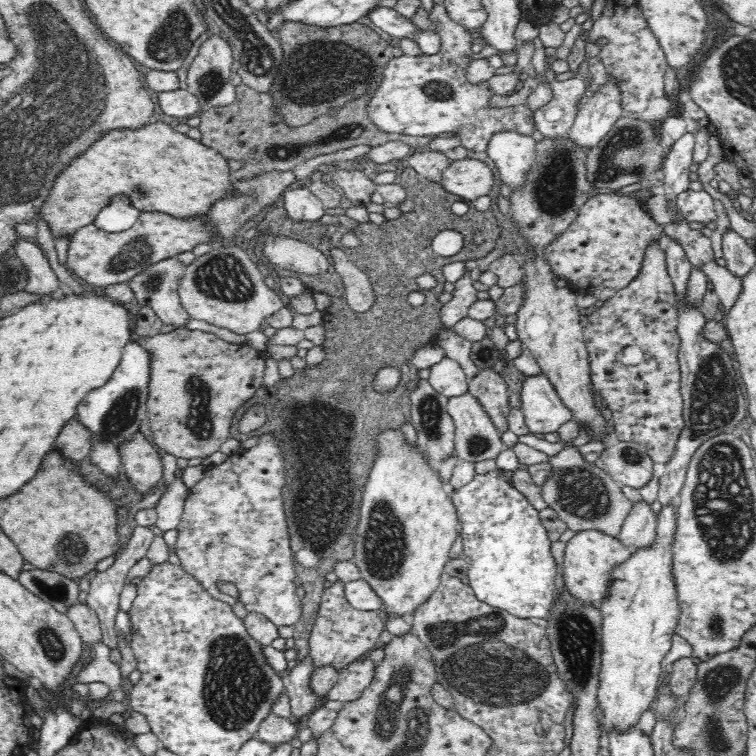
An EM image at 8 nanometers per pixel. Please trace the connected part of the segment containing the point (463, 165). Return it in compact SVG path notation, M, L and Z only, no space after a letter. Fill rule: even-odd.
M469 156L465 160L452 161L442 173L440 183L444 190L461 196L466 202L475 201L490 194L494 175L484 162Z

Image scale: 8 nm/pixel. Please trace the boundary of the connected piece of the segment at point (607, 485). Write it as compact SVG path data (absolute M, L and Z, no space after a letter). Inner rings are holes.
M577 446L563 448L556 455L549 456L546 463L550 466L550 472L541 486L542 498L548 507L558 513L558 518L564 520L568 529L575 533L584 532L584 530L600 530L613 538L619 538L620 530L624 526L624 519L628 518L628 514L632 512L632 502L624 496L622 485L598 466L589 465L578 451Z

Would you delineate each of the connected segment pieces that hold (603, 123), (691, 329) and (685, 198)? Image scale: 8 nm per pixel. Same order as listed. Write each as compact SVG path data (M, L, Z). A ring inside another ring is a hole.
M612 81L600 86L588 102L582 106L575 116L568 139L586 147L587 151L596 148L599 140L613 127L613 124L623 115L621 93Z
M674 237L666 244L664 254L666 268L674 285L677 306L679 306L677 333L680 337L679 369L682 370L681 395L683 398L682 418L684 419L684 428L674 447L673 457L665 462L665 472L659 479L658 501L662 506L668 506L679 498L690 459L696 449L704 444L704 441L710 440L712 436L718 436L722 432L732 432L748 415L746 398L736 378L734 355L728 355L718 347L718 343L712 343L700 335L702 327L708 320L701 313L701 307L686 303L686 287L692 263L688 260L680 241Z
M686 189L676 196L677 206L681 210L682 218L689 222L708 224L718 218L714 199L704 190Z

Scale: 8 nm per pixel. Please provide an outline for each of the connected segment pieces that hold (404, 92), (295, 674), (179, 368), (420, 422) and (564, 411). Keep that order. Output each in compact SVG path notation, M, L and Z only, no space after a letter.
M444 3L434 4L429 13L433 22L440 28L441 50L434 55L400 56L392 58L384 68L380 88L374 91L366 105L366 112L371 121L382 132L390 134L408 134L408 136L432 136L442 132L453 132L460 138L461 145L470 153L479 154L488 150L488 141L495 132L514 130L522 135L530 135L536 129L534 118L529 115L532 110L528 105L508 106L504 108L487 107L493 96L488 82L472 85L466 78L466 70L472 62L472 37L468 30L448 17Z
M306 656L283 679L285 691L290 699L293 720L302 720L303 716L308 716L318 706L323 706L324 698L316 696L309 685L314 669L313 660Z
M184 327L177 328L168 333L158 333L149 337L141 337L138 343L150 352L152 357L152 366L150 366L150 380L148 382L148 402L147 402L147 418L149 418L149 430L151 431L149 439L158 447L161 452L166 452L176 458L206 458L214 452L218 452L220 445L228 440L230 434L230 426L232 426L232 418L234 412L242 406L262 385L262 378L264 378L264 370L266 364L264 363L264 353L250 347L249 344L232 344L220 339L210 332L203 332L200 330L189 330Z
M419 379L416 387L410 391L411 424L417 432L416 447L426 455L428 463L436 467L446 457L454 455L454 421L447 411L448 397L436 392L427 379Z
M544 374L526 376L521 390L521 411L529 432L556 432L562 423L572 420L572 411L560 401L554 385Z

